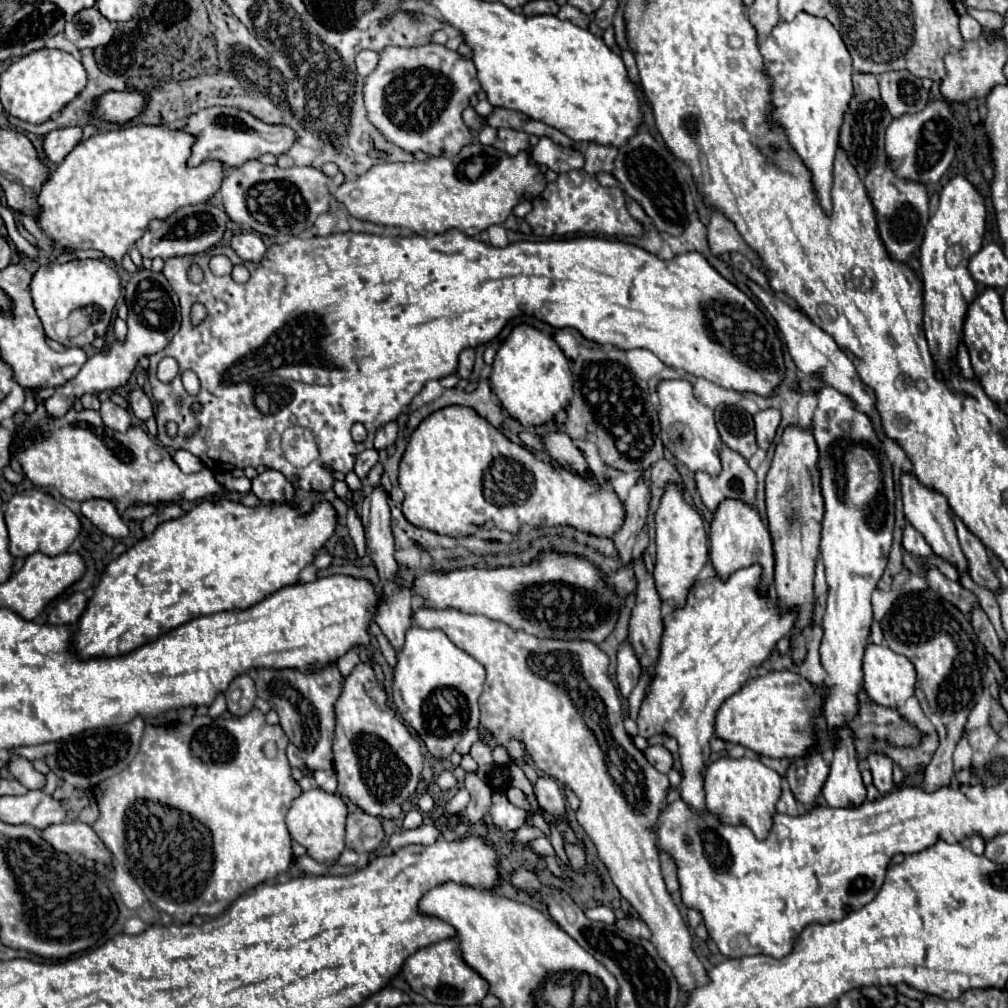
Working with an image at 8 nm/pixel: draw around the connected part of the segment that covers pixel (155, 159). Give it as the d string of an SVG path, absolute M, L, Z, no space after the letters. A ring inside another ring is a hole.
M159 124L159 126L123 126L123 128L117 128L117 130L109 130L109 132L101 132L101 134L95 134L91 136L89 140L77 144L67 156L65 160L47 176L47 180L43 182L41 186L41 194L37 196L37 202L39 202L39 216L37 216L37 226L41 228L41 232L45 236L49 236L53 240L53 246L59 248L59 250L67 250L67 252L75 252L75 250L99 250L103 252L107 258L111 258L113 262L121 262L121 258L129 252L129 248L139 240L139 236L143 236L147 224L153 220L153 218L167 218L171 216L171 212L175 212L175 208L181 208L181 206L187 206L187 204L199 204L199 202L207 202L217 190L219 190L219 184L223 180L223 168L219 162L207 162L207 164L201 164L197 168L189 168L187 166L187 156L191 154L191 146L193 146L193 136L187 136L185 132L181 130L169 130L167 126Z

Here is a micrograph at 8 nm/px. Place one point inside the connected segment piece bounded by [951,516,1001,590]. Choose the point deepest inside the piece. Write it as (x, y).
(979, 568)

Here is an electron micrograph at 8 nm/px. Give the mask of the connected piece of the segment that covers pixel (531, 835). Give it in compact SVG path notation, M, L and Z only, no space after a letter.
M521 826L519 830L517 830L517 840L519 842L529 842L529 840L535 840L535 838L545 838L545 834L539 830L539 828L535 828L535 826Z

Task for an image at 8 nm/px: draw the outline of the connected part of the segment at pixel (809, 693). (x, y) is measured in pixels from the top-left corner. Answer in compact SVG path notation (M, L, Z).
M789 670L751 678L719 708L715 718L715 736L731 744L747 746L753 752L769 758L805 758L809 750L823 746L825 736L829 746L833 748L839 742L839 736L837 732L829 732L827 728L823 716L825 696L825 686L813 686L809 680Z

